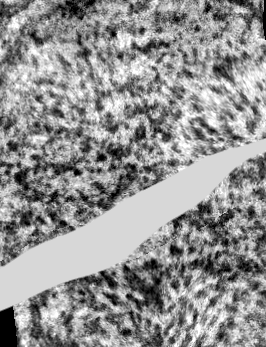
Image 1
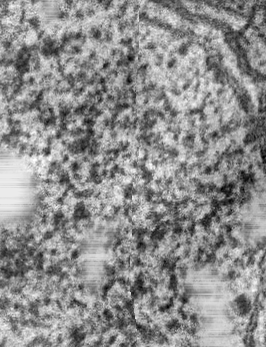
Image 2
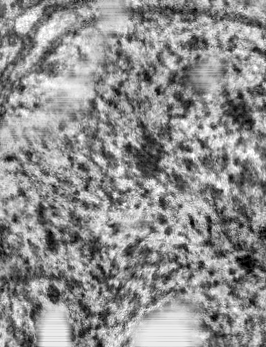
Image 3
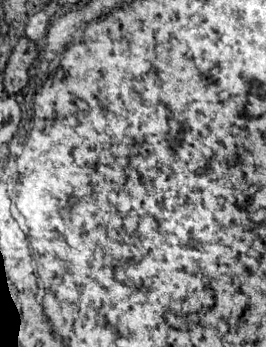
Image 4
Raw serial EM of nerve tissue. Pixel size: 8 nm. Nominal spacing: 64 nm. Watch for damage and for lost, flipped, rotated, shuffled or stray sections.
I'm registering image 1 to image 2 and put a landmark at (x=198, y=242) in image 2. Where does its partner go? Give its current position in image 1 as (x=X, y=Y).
(x=37, y=215)

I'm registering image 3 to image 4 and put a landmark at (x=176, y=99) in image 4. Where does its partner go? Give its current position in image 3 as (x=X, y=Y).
(x=153, y=120)

